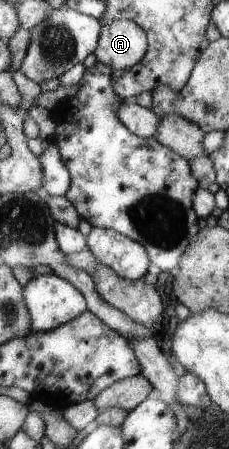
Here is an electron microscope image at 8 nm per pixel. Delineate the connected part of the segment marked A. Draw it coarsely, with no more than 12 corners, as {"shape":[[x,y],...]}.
{"shape":[[130,20],[102,26],[94,56],[116,70],[148,52],[142,27]]}

